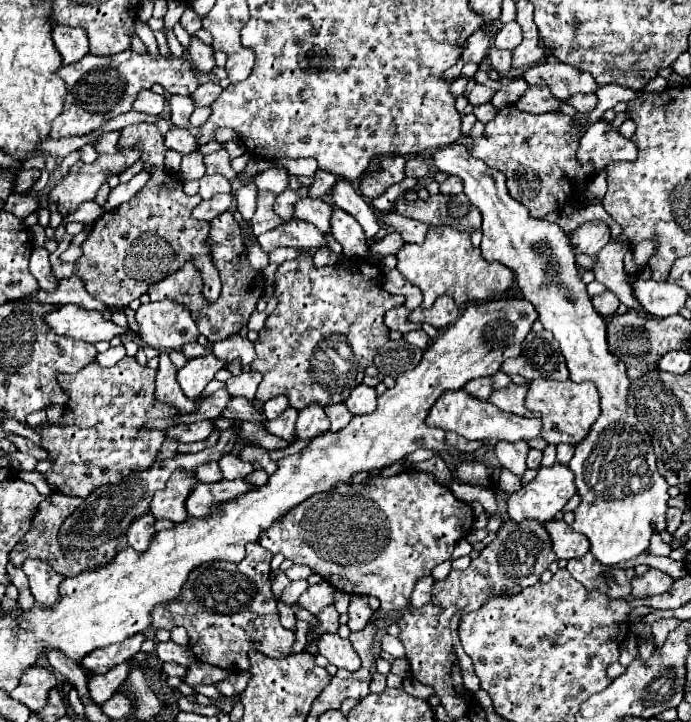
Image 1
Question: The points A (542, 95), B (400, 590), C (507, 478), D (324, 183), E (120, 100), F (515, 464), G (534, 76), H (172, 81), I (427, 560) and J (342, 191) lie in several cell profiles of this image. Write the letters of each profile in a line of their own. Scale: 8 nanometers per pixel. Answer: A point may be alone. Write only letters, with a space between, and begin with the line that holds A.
A
B I
C
D
E H
F
G
J

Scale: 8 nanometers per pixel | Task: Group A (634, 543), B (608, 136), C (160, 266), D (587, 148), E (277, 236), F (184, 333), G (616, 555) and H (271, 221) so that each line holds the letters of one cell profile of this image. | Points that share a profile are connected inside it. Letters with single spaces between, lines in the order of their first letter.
A G
B D
C
E
F
H

